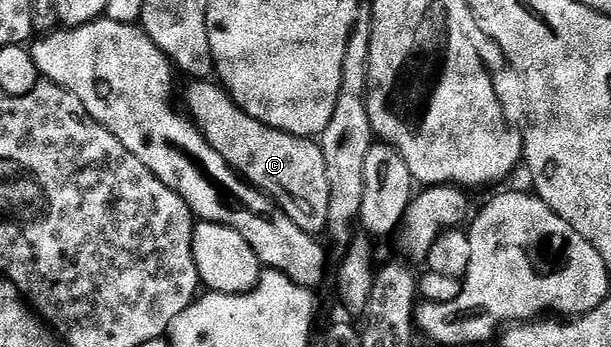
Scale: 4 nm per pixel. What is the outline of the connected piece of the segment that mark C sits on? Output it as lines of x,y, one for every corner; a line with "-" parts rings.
196,80
191,85
184,94
187,117
195,122
214,152
218,152
248,185
269,195
302,232
323,235
330,216
330,184
326,180
326,160
322,160
319,141
311,137
299,138
254,120
215,81

